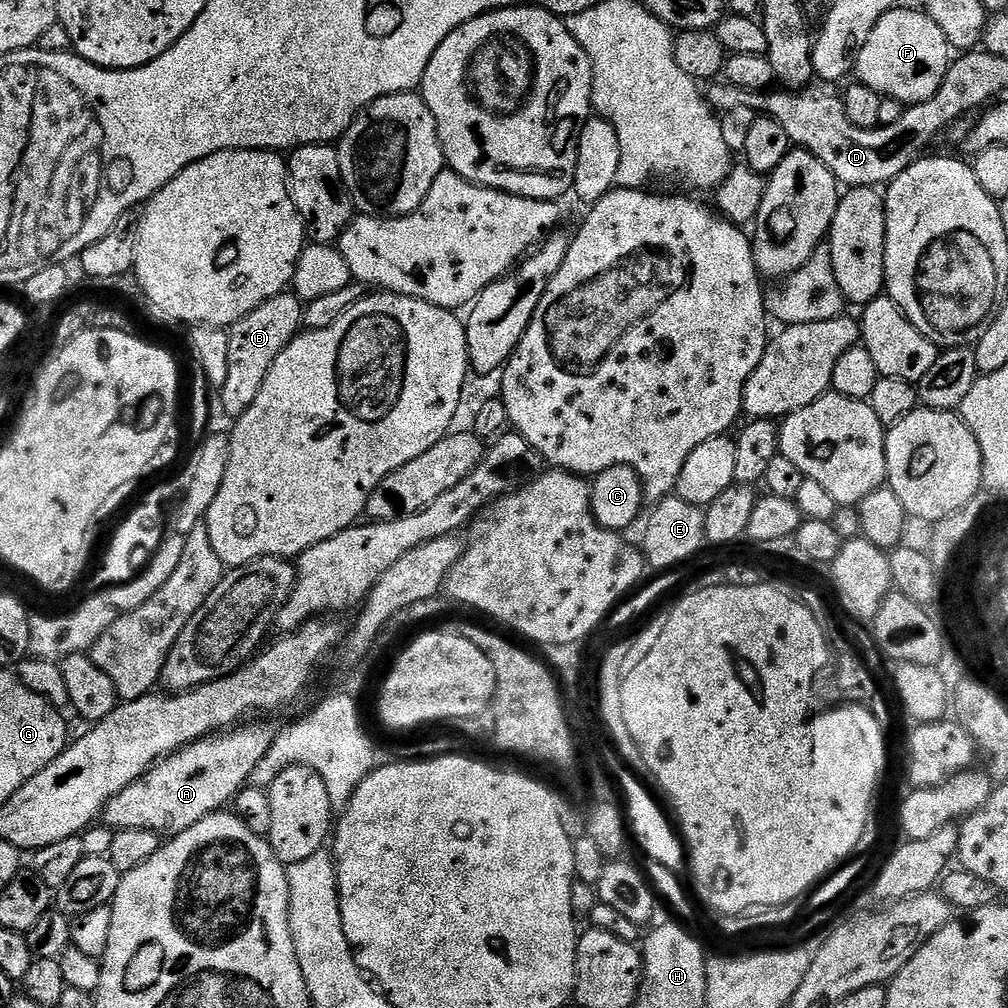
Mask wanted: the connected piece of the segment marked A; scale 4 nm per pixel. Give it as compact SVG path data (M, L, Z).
M248 722L231 730L217 732L215 736L207 736L193 744L187 744L179 752L168 756L155 764L142 778L130 782L122 794L110 798L104 808L102 820L113 830L122 828L151 828L153 832L171 838L182 830L190 830L194 822L202 822L210 814L227 809L235 801L237 794L251 781L254 766L266 758L266 750L276 741L276 732L268 729L264 724Z

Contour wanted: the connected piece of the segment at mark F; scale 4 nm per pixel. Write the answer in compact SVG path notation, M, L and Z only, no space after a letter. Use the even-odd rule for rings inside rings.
M897 6L887 12L874 26L866 46L856 59L854 76L857 81L870 90L890 100L900 100L906 106L921 104L942 86L950 63L950 49L946 34L922 10ZM949 55L949 56L948 56Z

